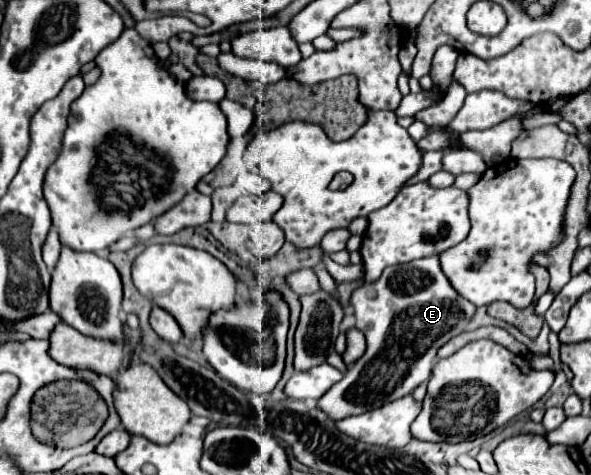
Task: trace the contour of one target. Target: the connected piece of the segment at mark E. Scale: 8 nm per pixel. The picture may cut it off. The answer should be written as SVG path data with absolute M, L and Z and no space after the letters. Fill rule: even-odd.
M425 257L417 259L405 265L393 265L383 271L383 275L373 283L363 283L351 293L351 307L353 315L357 319L355 327L365 335L367 339L367 351L365 355L347 369L345 377L325 393L325 397L319 399L319 407L329 413L335 421L341 421L351 415L361 415L369 409L377 409L385 403L391 403L395 399L401 399L409 393L413 393L415 387L419 387L423 381L429 379L433 361L437 355L437 349L445 345L451 337L465 331L469 317L473 315L475 305L463 299L447 281L447 277L441 271L439 257Z

